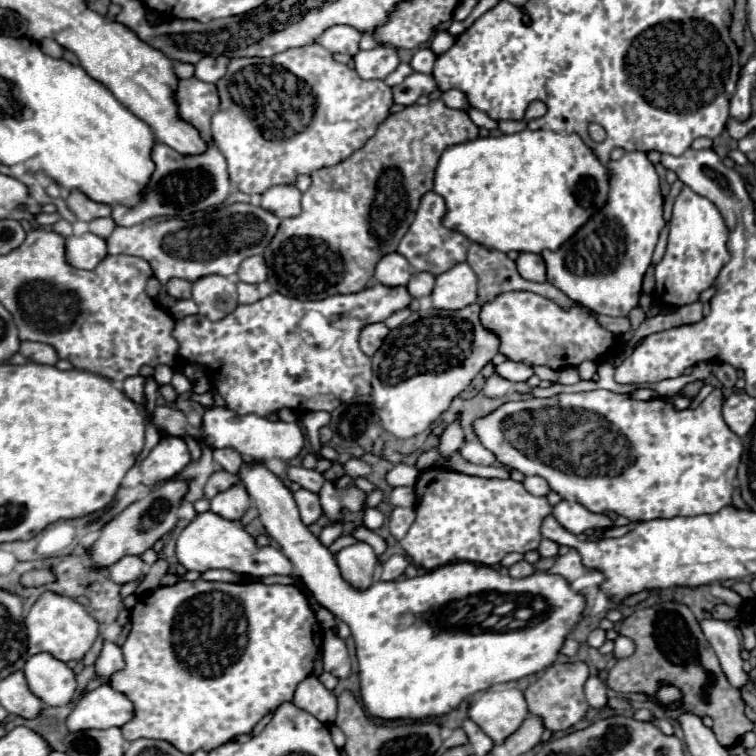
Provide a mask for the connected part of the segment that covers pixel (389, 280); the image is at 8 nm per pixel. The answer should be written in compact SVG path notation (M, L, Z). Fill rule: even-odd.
M390 253L390 255L384 255L380 261L378 261L378 267L374 271L374 277L388 285L388 287L398 287L398 285L406 285L412 277L412 271L410 271L410 263L406 263L406 259L402 259L402 255L398 253Z

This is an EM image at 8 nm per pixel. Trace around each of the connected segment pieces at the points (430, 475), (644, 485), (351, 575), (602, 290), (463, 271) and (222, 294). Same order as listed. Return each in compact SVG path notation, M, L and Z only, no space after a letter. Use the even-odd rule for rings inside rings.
M428 469L420 473L416 483L416 521L412 523L410 531L400 541L400 545L406 551L406 555L410 555L412 561L424 569L436 569L456 561L470 561L470 563L494 567L502 561L504 555L512 551L526 553L536 549L538 543L542 541L540 525L544 517L550 513L552 513L552 505L546 501L546 497L530 495L522 483L516 483L512 479L506 481L482 479L458 471Z
M596 389L596 391L586 391L586 393L560 393L556 397L550 399L524 399L524 401L508 401L504 405L500 405L496 411L482 415L478 419L474 419L472 427L474 433L478 437L478 441L496 455L498 463L502 463L508 469L516 469L524 475L540 475L548 481L550 489L556 491L562 499L572 501L572 503L580 503L584 505L588 511L592 513L606 513L606 511L614 511L618 515L628 517L630 521L648 521L648 519L670 519L676 515L706 515L706 513L716 513L722 507L730 505L732 501L732 491L734 491L734 477L736 477L736 469L740 463L740 455L742 455L742 441L738 435L734 435L728 425L722 419L722 391L714 389L694 411L692 409L684 409L684 411L674 411L672 403L664 401L664 399L652 399L652 401L632 401L628 399L628 395L616 395L612 391L604 391L604 389Z
M354 543L350 547L344 547L336 553L336 563L342 571L342 577L358 587L366 589L372 585L372 573L376 567L376 553L368 543Z
M624 153L622 159L610 161L608 169L612 171L608 207L598 211L558 251L546 249L542 251L542 257L546 261L548 281L572 301L582 303L600 315L624 317L640 299L642 277L652 261L658 235L664 227L664 201L658 173L646 153Z
M458 263L450 271L436 277L432 291L436 309L464 309L478 301L476 275L468 263Z
M206 275L192 283L192 299L200 307L200 315L218 321L238 307L236 281L222 275Z

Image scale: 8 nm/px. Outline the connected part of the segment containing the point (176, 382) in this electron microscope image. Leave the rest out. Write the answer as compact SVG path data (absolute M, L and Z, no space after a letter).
M176 371L174 373L174 379L172 379L172 387L176 389L176 393L178 395L182 395L182 393L188 393L190 389L192 389L192 385L190 385L190 381L180 373L180 371Z

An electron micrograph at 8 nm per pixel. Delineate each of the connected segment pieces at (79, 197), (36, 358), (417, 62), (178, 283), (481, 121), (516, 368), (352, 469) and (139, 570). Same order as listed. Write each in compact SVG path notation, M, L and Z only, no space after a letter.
M72 191L68 197L68 207L70 211L80 219L80 221L92 221L96 217L110 217L112 207L106 203L96 203L82 191Z
M24 341L20 343L20 351L28 361L34 361L34 363L46 363L46 365L56 365L58 361L58 355L56 351L46 345L46 343L32 343L32 341Z
M422 47L422 49L418 49L418 51L414 53L410 65L412 65L412 69L418 71L418 73L432 73L434 61L436 61L436 53L434 53L432 49L428 49L428 47Z
M170 279L166 283L166 291L176 299L188 299L190 297L190 283L184 279Z
M468 109L468 115L470 115L470 119L478 125L478 127L484 127L484 129L496 129L498 127L498 123L494 121L494 119L490 119L484 111L478 111L478 109Z
M504 361L500 365L496 365L496 375L502 375L508 381L526 381L534 371L524 365L524 363L514 363L514 361Z
M350 459L346 465L344 465L344 469L346 469L346 473L350 475L350 477L368 477L370 473L372 473L372 467L368 465L368 463L364 463L364 461L360 461L360 459Z
M126 555L126 559L120 559L118 563L114 563L114 567L110 567L108 573L114 583L124 585L124 583L134 581L144 575L144 561L136 555Z

